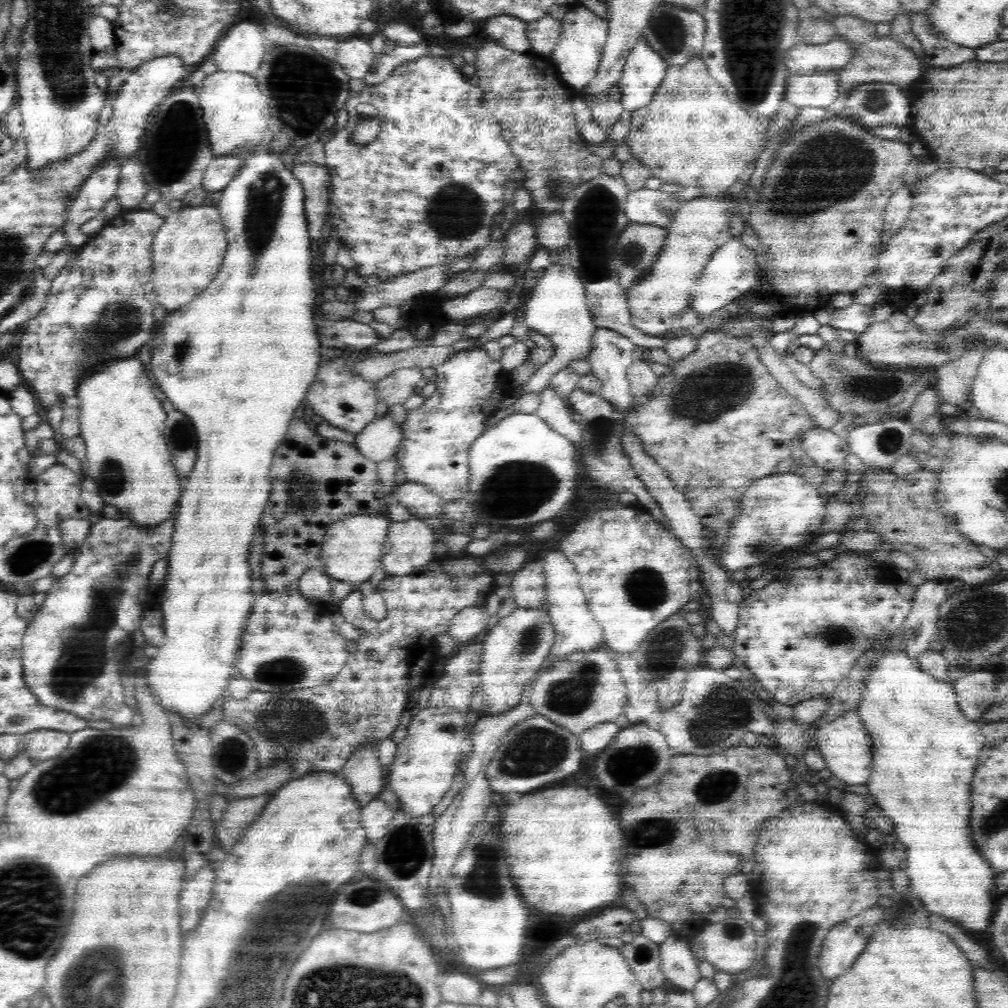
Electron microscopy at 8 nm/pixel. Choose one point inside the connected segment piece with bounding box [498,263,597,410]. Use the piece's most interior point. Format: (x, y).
(556, 307)

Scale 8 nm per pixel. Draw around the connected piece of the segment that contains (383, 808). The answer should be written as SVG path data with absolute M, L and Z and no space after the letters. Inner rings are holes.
M377 798L362 807L362 827L366 831L365 836L368 842L372 844L376 844L384 836L387 826L398 811L396 808L388 806L390 804L386 804Z

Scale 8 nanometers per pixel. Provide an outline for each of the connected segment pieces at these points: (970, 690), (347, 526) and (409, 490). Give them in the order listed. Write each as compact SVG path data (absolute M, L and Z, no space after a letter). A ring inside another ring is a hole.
M972 672L963 676L962 678L952 681L954 687L957 703L960 710L964 713L966 718L972 721L980 721L981 716L993 705L992 692L996 688L996 678L990 672Z
M381 514L350 515L342 521L328 526L322 542L320 564L327 569L332 580L343 581L356 586L369 581L372 574L382 567L384 542L388 536L388 526L392 520Z
M406 481L394 486L387 495L396 498L417 519L442 518L442 509L446 500L426 485Z

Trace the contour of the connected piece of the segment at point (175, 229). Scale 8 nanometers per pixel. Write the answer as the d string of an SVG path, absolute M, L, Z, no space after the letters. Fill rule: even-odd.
M186 206L169 214L155 234L151 254L154 262L152 280L158 302L170 312L192 302L218 274L226 250L226 231L214 206Z

